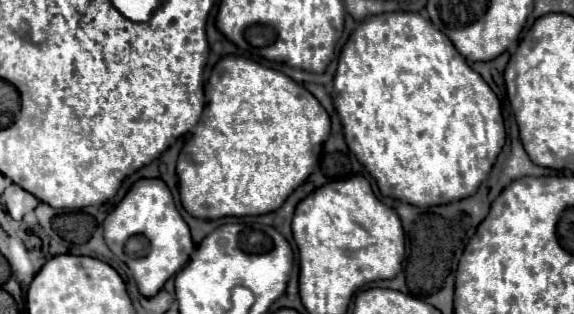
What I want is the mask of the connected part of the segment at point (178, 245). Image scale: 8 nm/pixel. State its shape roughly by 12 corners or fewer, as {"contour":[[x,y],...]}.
{"contour":[[139,179],[105,217],[107,247],[141,295],[195,251],[163,179]]}

